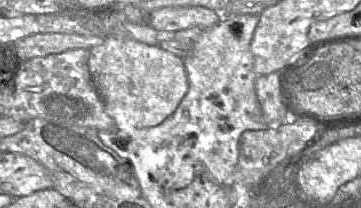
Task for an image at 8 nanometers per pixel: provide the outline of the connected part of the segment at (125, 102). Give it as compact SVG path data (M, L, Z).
M105 37L101 44L89 50L88 66L93 84L107 112L113 117L119 129L159 125L176 110L189 88L182 58L172 52L149 46L130 37Z

